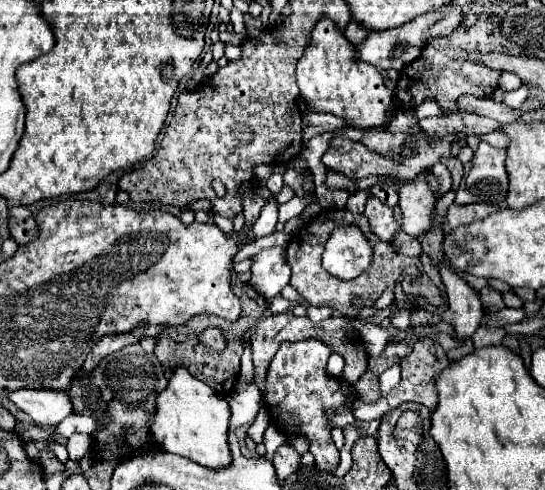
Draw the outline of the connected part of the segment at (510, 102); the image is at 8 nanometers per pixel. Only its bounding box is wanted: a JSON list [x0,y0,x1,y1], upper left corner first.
[504,85,528,109]

